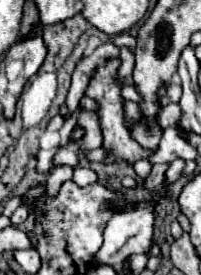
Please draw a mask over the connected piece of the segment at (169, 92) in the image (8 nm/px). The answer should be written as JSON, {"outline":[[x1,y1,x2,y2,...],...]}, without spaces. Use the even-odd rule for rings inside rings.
{"outline":[[178,81,170,83,170,85,166,87,166,97,164,97,164,93,162,93,162,107,164,107,166,103,170,103,170,101,178,101,180,95,182,95,182,85,180,85]]}

